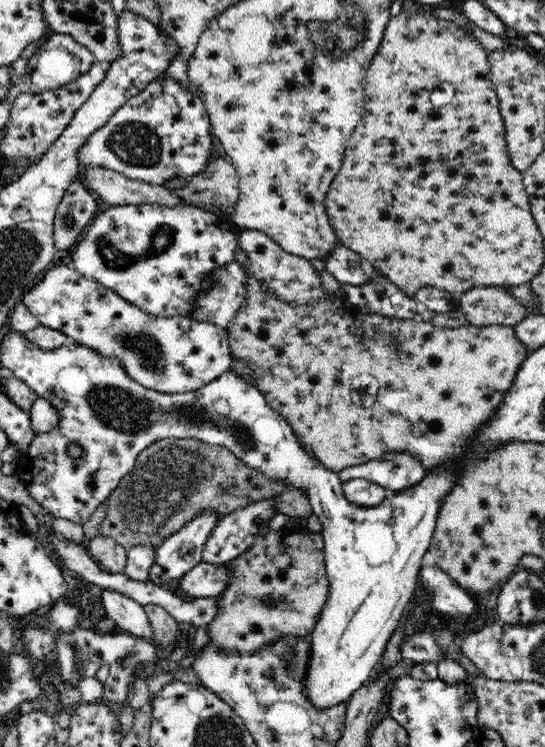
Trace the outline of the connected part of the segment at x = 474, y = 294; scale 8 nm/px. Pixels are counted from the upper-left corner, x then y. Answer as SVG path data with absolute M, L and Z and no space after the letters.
M482 287L467 290L461 294L458 304L464 311L469 324L476 327L489 327L490 325L513 327L528 316L528 307L519 303L518 299L503 287Z

